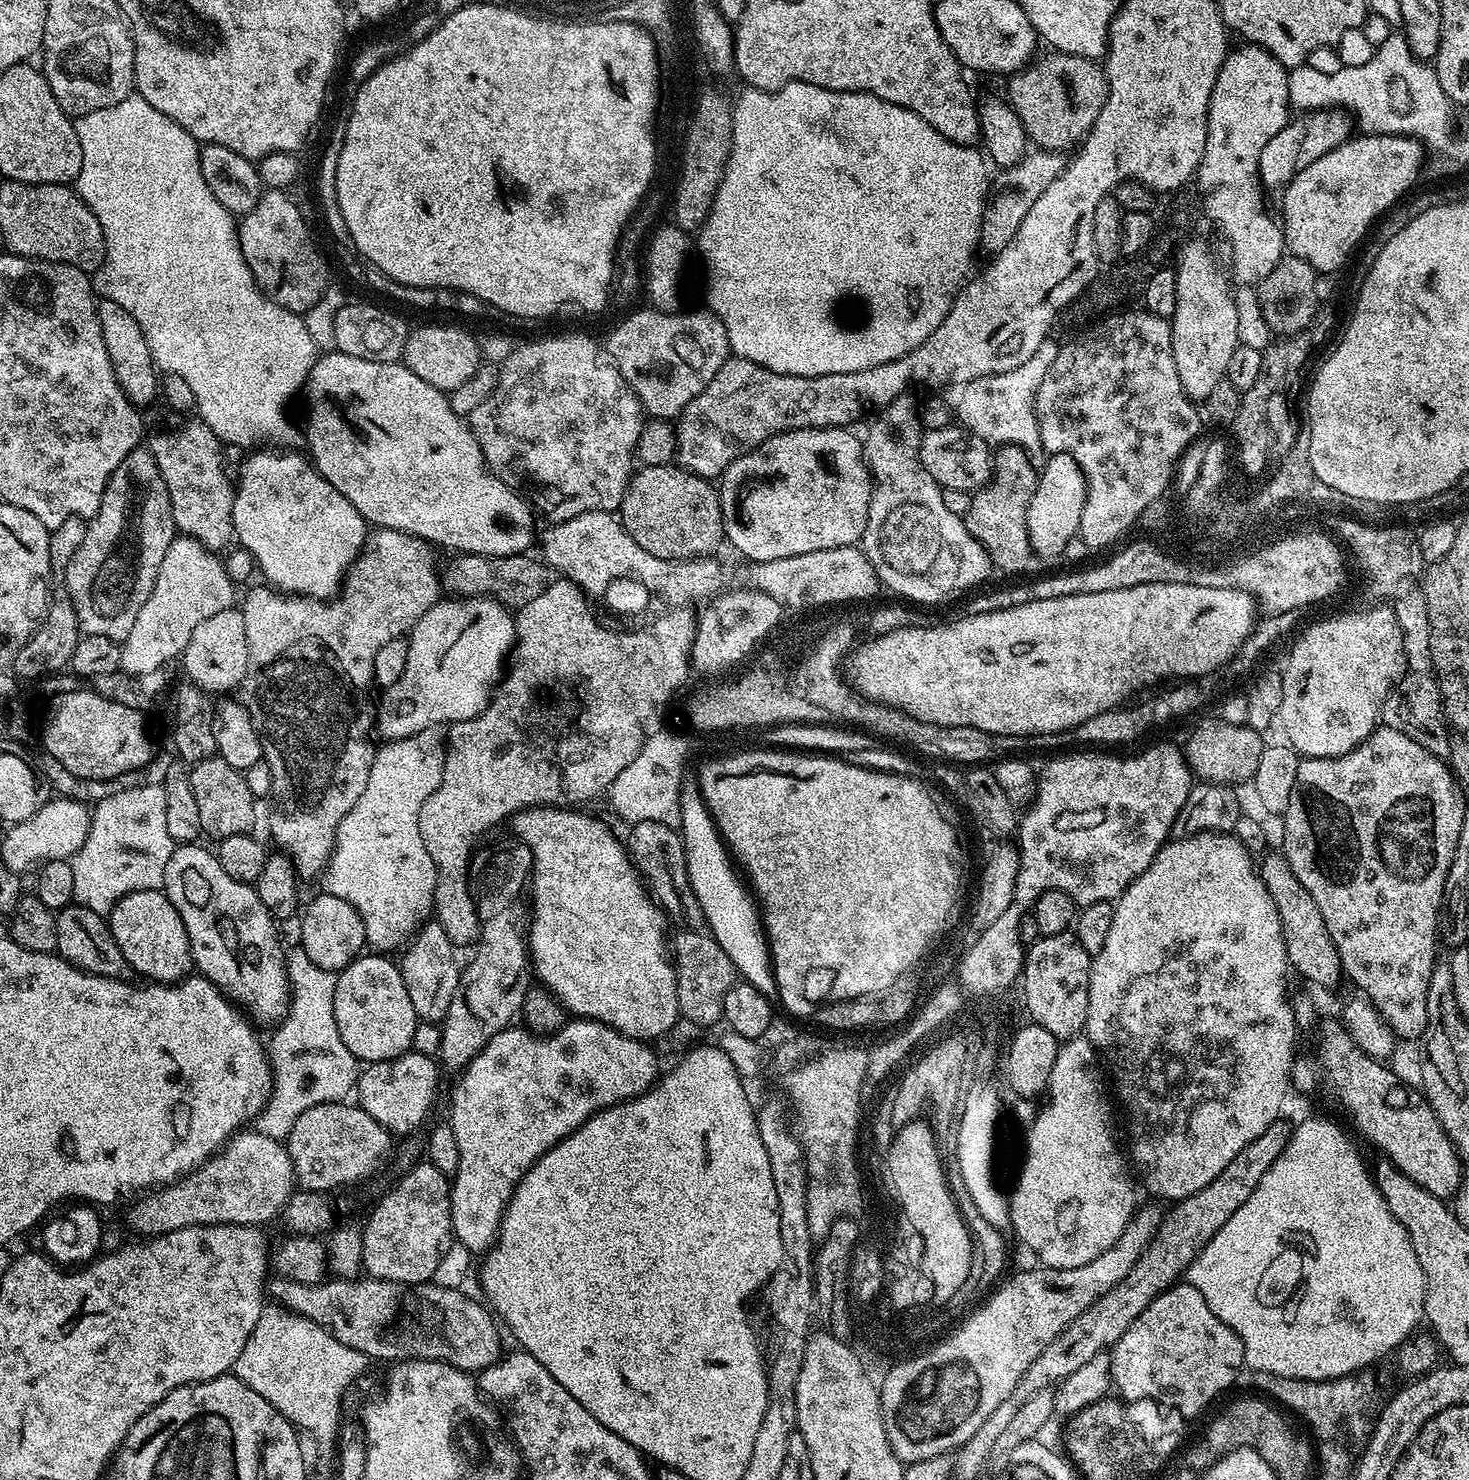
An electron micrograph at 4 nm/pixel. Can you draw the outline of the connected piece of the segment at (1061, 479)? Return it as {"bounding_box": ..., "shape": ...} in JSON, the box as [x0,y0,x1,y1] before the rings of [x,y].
{"bounding_box":[1028,452,1088,557],"shape":[[[1058,452],[1047,457],[1044,467],[1039,469],[1036,489],[1028,507],[1028,537],[1037,556],[1059,557],[1067,543],[1078,536],[1087,493],[1088,481],[1073,456]]]}

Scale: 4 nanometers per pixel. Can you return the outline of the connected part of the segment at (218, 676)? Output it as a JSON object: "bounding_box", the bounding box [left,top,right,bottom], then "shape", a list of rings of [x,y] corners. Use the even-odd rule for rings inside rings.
{"bounding_box":[182,607,248,693],"shape":[[[235,607],[222,610],[218,614],[210,614],[194,630],[184,647],[182,661],[184,672],[189,681],[203,688],[205,693],[228,692],[239,689],[242,678],[246,674],[248,661],[248,643],[246,642],[246,626],[243,611]]]}

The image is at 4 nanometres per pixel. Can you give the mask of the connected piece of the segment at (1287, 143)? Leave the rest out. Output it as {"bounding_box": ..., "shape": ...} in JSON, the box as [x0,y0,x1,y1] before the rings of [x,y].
{"bounding_box":[1260,110,1350,189],"shape":[[[1308,110],[1297,118],[1289,119],[1287,126],[1283,128],[1266,146],[1260,155],[1260,182],[1265,189],[1283,189],[1310,162],[1318,162],[1326,154],[1330,154],[1338,146],[1342,146],[1350,139],[1348,132],[1348,122],[1338,110]]]}

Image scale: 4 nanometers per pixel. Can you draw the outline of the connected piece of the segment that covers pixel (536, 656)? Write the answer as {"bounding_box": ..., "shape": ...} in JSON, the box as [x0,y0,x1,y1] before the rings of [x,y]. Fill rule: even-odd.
{"bounding_box":[420,578,692,946],"shape":[[[556,578],[549,583],[548,589],[546,589],[542,594],[538,594],[538,598],[534,598],[534,602],[530,602],[529,604],[525,604],[523,608],[519,609],[515,613],[514,619],[516,621],[516,644],[518,645],[518,652],[520,648],[520,657],[516,660],[516,665],[512,668],[512,673],[505,675],[503,679],[499,681],[498,687],[495,689],[494,695],[488,701],[488,707],[484,709],[483,712],[480,712],[476,715],[472,720],[464,720],[462,723],[455,725],[451,729],[452,732],[452,740],[450,736],[450,743],[447,745],[446,748],[446,755],[444,757],[444,773],[442,774],[442,782],[440,783],[440,788],[438,790],[434,790],[434,794],[430,794],[428,796],[427,802],[422,806],[422,810],[420,811],[420,829],[422,830],[422,838],[426,842],[426,848],[430,850],[430,858],[434,858],[434,862],[436,863],[436,894],[434,897],[434,918],[437,923],[439,923],[444,930],[446,930],[446,934],[451,938],[453,945],[460,946],[460,944],[468,944],[471,945],[473,941],[477,939],[480,935],[480,922],[479,916],[476,913],[475,902],[473,900],[473,889],[470,887],[470,882],[468,886],[468,859],[472,856],[472,847],[476,844],[476,839],[479,838],[480,835],[483,834],[487,828],[492,828],[495,826],[499,820],[507,821],[509,817],[513,814],[520,811],[522,808],[526,808],[532,805],[536,806],[560,806],[560,805],[568,805],[574,806],[578,800],[588,800],[591,796],[596,796],[599,794],[600,791],[607,789],[611,786],[614,781],[618,778],[618,774],[622,774],[622,770],[626,770],[626,766],[630,766],[630,762],[637,754],[640,752],[640,744],[638,743],[638,739],[636,740],[635,732],[636,732],[636,720],[644,720],[647,718],[648,715],[651,714],[652,711],[655,710],[656,704],[664,704],[667,702],[668,699],[671,698],[672,695],[679,693],[683,686],[680,683],[680,676],[690,676],[684,670],[684,648],[692,648],[688,645],[688,640],[684,640],[684,644],[680,644],[680,652],[664,652],[664,644],[660,644],[660,640],[616,640],[615,636],[604,636],[604,632],[596,632],[596,626],[599,623],[599,619],[595,615],[592,615],[590,609],[588,609],[588,604],[586,601],[585,593],[581,592],[579,588],[576,587],[575,584],[572,583],[570,580],[566,580],[563,578]]]}

